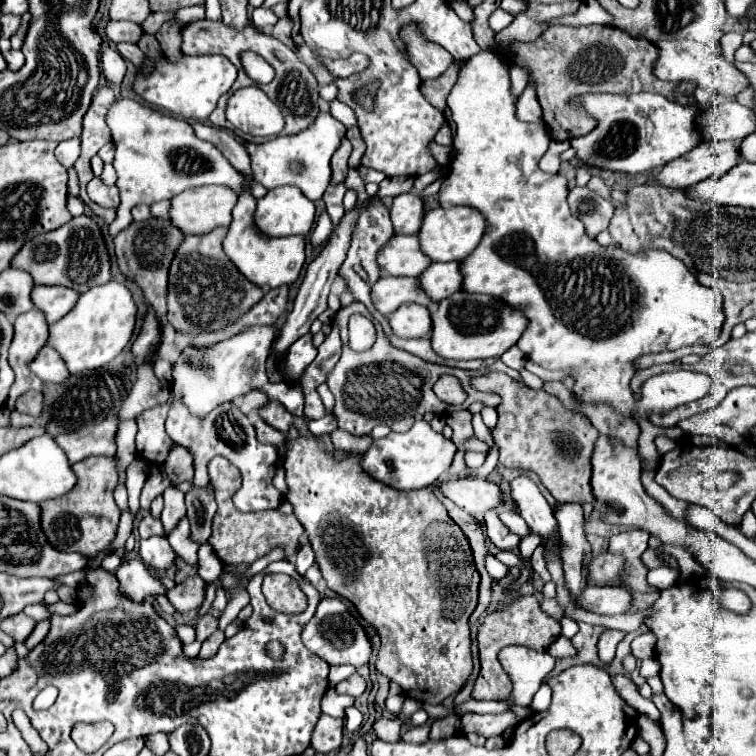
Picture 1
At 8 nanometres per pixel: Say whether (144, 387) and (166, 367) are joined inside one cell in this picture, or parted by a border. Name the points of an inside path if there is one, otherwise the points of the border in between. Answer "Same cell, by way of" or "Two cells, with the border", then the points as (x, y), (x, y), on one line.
Two cells, with the border (155, 358), (156, 363), (153, 365), (154, 375), (161, 381), (161, 384), (164, 387), (169, 387)

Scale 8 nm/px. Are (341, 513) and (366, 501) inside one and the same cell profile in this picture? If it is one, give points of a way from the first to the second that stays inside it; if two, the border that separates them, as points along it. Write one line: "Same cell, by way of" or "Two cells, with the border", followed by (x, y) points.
Same cell, by way of (352, 504), (354, 497)

